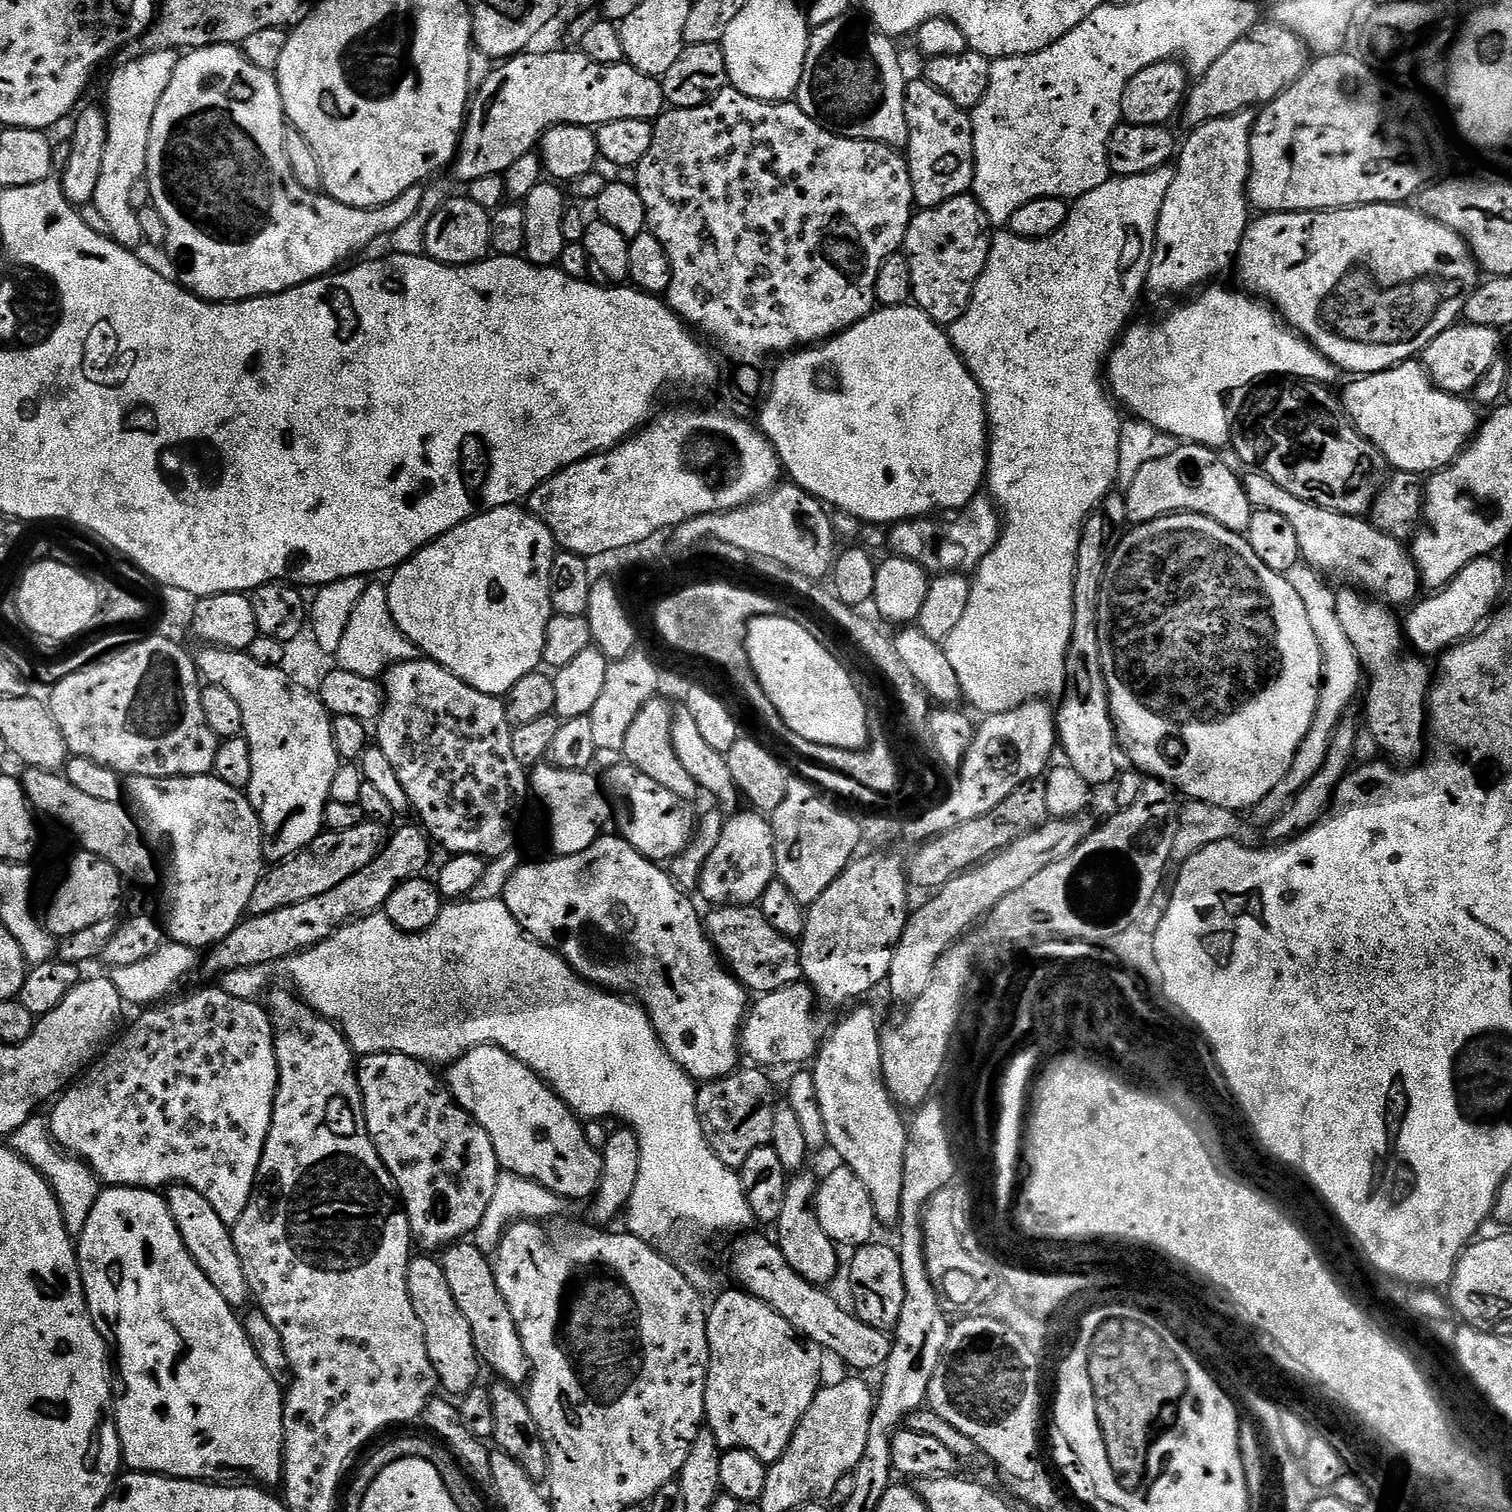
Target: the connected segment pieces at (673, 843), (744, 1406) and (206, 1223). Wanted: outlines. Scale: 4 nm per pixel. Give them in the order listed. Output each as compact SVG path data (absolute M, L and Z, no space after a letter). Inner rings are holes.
M626 762L614 765L603 775L603 791L606 793L607 799L614 805L614 824L616 820L617 826L620 827L619 835L631 848L638 850L638 854L642 854L648 860L657 862L675 861L687 853L684 852L687 848L689 851L694 840L694 833L698 828L698 820L697 817L692 817L693 805L689 801L678 798L678 794L670 794L670 790L658 786L658 782L654 782L654 778L649 778L647 774L642 774L637 768Z
M735 1291L722 1293L707 1309L710 1362L704 1418L707 1431L714 1434L721 1449L741 1448L769 1465L782 1458L794 1430L798 1430L798 1422L802 1422L806 1410L810 1410L810 1402L814 1402L820 1392L826 1353L814 1342L805 1340L786 1318L782 1318L782 1314L766 1306L766 1302L754 1298L749 1292Z
M173 1183L167 1189L166 1199L168 1209L174 1218L174 1226L178 1226L178 1234L182 1234L182 1242L186 1242L186 1250L194 1258L198 1270L210 1278L214 1290L226 1298L226 1302L233 1310L240 1310L244 1303L249 1303L250 1293L246 1282L246 1270L242 1270L242 1258L238 1258L238 1250L234 1246L232 1228L218 1218L214 1206L198 1194L189 1184Z

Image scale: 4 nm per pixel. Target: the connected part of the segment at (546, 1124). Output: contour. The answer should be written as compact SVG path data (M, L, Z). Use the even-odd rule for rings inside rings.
M493 1044L471 1048L464 1056L447 1065L446 1072L448 1091L457 1104L480 1123L482 1130L490 1134L490 1142L494 1142L494 1154L503 1171L513 1172L527 1180L537 1180L539 1184L546 1186L546 1190L565 1196L573 1202L584 1200L587 1196L588 1199L595 1197L604 1173L603 1155L596 1152L590 1142L586 1142L584 1124L537 1072Z

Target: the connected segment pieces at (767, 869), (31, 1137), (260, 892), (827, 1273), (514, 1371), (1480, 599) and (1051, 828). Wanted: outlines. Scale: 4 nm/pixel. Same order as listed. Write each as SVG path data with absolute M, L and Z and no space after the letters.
M755 810L747 811L740 812L737 816L729 815L725 819L718 846L710 850L704 869L700 871L699 899L704 899L708 906L746 908L759 905L762 894L766 894L766 886L770 886L770 882L777 879L772 821L767 815Z
M40 1118L28 1120L17 1132L13 1132L10 1146L26 1162L30 1162L34 1170L38 1170L47 1178L48 1185L58 1198L58 1206L62 1210L66 1230L73 1238L79 1237L86 1226L86 1218L90 1218L90 1210L94 1210L94 1202L102 1191L102 1184L96 1173L79 1156L65 1152L55 1143L47 1123Z
M365 819L363 823L353 828L340 828L337 832L325 830L318 838L314 838L314 842L310 842L310 846L298 850L298 854L290 854L290 858L275 861L260 877L258 886L254 886L247 915L270 914L274 910L306 902L306 898L318 898L318 894L326 894L334 890L334 886L342 886L346 878L370 866L370 862L378 858L385 846L386 828L377 820Z
M801 1170L789 1179L786 1186L786 1203L782 1206L782 1218L778 1218L774 1225L775 1239L778 1241L786 1262L806 1282L817 1286L828 1286L828 1283L836 1276L836 1271L841 1271L842 1260L838 1246L822 1230L816 1213L816 1189L818 1176L809 1170Z
M457 1242L443 1249L442 1263L446 1282L450 1282L450 1294L454 1294L454 1302L468 1323L466 1332L476 1348L477 1357L481 1361L484 1359L500 1375L497 1377L503 1383L527 1385L530 1379L528 1359L518 1326L514 1326L514 1314L510 1314L510 1306L506 1306L506 1298L502 1298L502 1290L498 1290L493 1261L485 1252L478 1250L475 1243Z
M1483 556L1470 562L1447 586L1433 591L1429 600L1421 599L1411 609L1413 612L1403 617L1402 627L1407 643L1419 655L1436 658L1447 652L1453 644L1468 639L1497 611L1507 580L1503 566L1492 556Z
M1050 818L1044 822L1042 827L1036 828L1028 835L1024 835L1020 839L1016 839L1010 846L1004 848L1002 851L997 852L993 856L989 856L983 863L977 864L973 868L969 868L962 875L955 876L954 879L951 879L950 882L946 883L940 889L937 889L931 896L933 896L930 900L926 901L922 906L916 907L909 913L909 917L907 920L906 926L903 928L902 938L899 939L898 943L896 943L896 948L894 952L894 957L891 959L890 970L888 971L888 978L886 981L887 988L890 988L891 996L902 1002L902 1004L909 1004L915 1001L918 997L921 996L922 991L926 990L926 986L929 985L929 982L932 980L933 970L936 968L937 962L940 960L941 954L945 952L945 950L952 946L966 931L966 927L968 927L976 918L981 919L985 912L991 911L993 905L997 903L1000 899L1006 896L1006 894L1013 893L1014 890L1018 890L1019 887L1024 886L1026 883L1030 882L1031 878L1034 878L1035 874L1040 874L1042 870L1046 868L1046 866L1052 865L1054 862L1061 860L1062 858L1066 858L1066 854L1070 854L1076 847L1082 843L1083 840L1088 837L1089 832L1092 831L1094 824L1093 821L1090 822L1088 820L1084 820L1085 818L1069 818L1069 819L1057 819Z

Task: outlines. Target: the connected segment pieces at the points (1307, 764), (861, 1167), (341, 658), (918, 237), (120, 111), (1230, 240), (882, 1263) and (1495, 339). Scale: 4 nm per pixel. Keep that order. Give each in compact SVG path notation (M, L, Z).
M1303 561L1296 563L1284 575L1290 582L1290 586L1293 586L1297 591L1298 598L1301 598L1306 609L1306 618L1309 619L1310 626L1313 627L1315 638L1318 639L1319 650L1323 658L1323 674L1314 720L1311 722L1306 738L1303 739L1301 746L1295 752L1290 770L1286 772L1285 778L1282 778L1281 782L1274 786L1274 790L1252 809L1252 815L1261 826L1267 826L1275 821L1291 804L1292 798L1298 790L1306 786L1306 783L1310 782L1315 774L1318 774L1318 770L1325 764L1332 736L1336 732L1338 724L1345 717L1343 714L1346 708L1364 680L1360 659L1354 654L1354 646L1350 645L1350 638L1347 637L1346 630L1343 629L1342 622L1338 619L1335 591L1326 586L1321 573Z
M854 1009L833 1032L831 1029L825 1035L810 1071L826 1126L827 1147L844 1159L843 1167L858 1174L858 1182L866 1186L870 1202L874 1202L877 1221L896 1222L902 1210L902 1174L909 1125L900 1117L901 1109L884 1081L881 1031L882 1024L870 1009Z
M370 582L358 598L354 611L350 614L350 622L346 626L346 635L334 653L335 663L342 670L350 670L350 674L362 674L362 678L371 680L383 677L392 664L401 664L407 660L419 660L422 653L406 634L394 622L394 614L390 614L390 598L388 589L383 583Z
M971 194L955 196L942 206L917 211L906 230L902 255L910 262L912 300L934 323L950 326L966 314L974 286L986 266L992 245L990 225Z
M173 50L144 52L137 56L135 60L121 63L121 68L113 74L112 81L108 84L106 158L102 158L102 178L98 178L98 190L94 203L98 210L102 212L103 220L107 221L107 225L110 226L108 235L123 248L136 250L144 244L142 226L138 222L138 211L130 206L130 190L133 188L135 181L146 176L150 126L154 118L154 110L158 110L158 102L162 102L162 94L166 94L166 86L170 86L170 78L174 78L174 70L179 61L180 56Z
M1249 110L1239 112L1238 114L1230 114L1226 118L1218 118L1214 122L1206 122L1202 126L1191 129L1187 133L1188 141L1183 141L1182 147L1178 152L1178 159L1175 161L1176 177L1174 182L1170 182L1170 190L1166 190L1166 202L1162 202L1162 214L1158 218L1158 226L1156 227L1156 245L1154 246L1154 254L1152 261L1148 267L1148 279L1146 281L1147 291L1153 292L1156 296L1180 296L1183 292L1188 292L1191 288L1199 289L1201 286L1207 285L1215 278L1219 272L1224 272L1233 267L1236 262L1236 256L1240 253L1242 246L1242 238L1246 234L1250 223L1250 201L1248 198L1248 171L1250 170L1250 138L1252 137L1252 127L1256 124L1257 113Z
M869 1242L855 1249L852 1261L847 1261L848 1280L852 1283L852 1296L856 1299L854 1314L866 1326L891 1333L902 1315L902 1302L906 1302L906 1278L902 1278L900 1253L888 1244Z
M1457 322L1452 327L1442 330L1438 338L1434 338L1422 353L1422 363L1428 372L1428 377L1436 387L1444 392L1451 392L1454 396L1464 396L1475 389L1476 384L1494 366L1494 362L1501 355L1501 333L1490 326L1474 326Z

